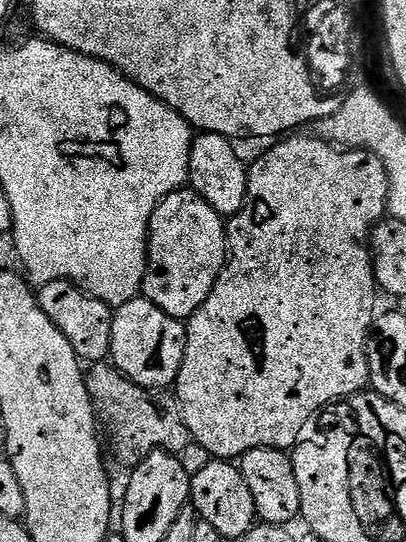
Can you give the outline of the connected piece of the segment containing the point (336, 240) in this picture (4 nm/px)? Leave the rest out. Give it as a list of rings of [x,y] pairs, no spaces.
[[[294,133],[289,137],[279,138],[277,142],[270,145],[275,145],[275,147],[268,148],[254,164],[252,162],[249,164],[246,173],[246,203],[235,215],[229,216],[228,222],[226,223],[226,246],[228,248],[226,266],[222,268],[222,272],[216,281],[216,285],[212,289],[212,293],[208,293],[208,301],[204,301],[204,305],[200,305],[200,309],[196,309],[196,313],[190,316],[186,323],[186,348],[184,349],[182,368],[178,374],[176,396],[178,404],[181,407],[183,421],[190,431],[191,440],[195,443],[199,443],[204,449],[208,449],[210,456],[218,461],[238,461],[252,449],[260,449],[261,447],[275,447],[277,451],[286,451],[287,449],[293,448],[300,437],[300,429],[304,429],[304,425],[308,420],[314,418],[319,411],[329,407],[330,404],[335,401],[341,401],[355,393],[365,392],[370,382],[370,366],[368,365],[368,357],[366,356],[366,340],[376,318],[374,302],[377,301],[378,295],[380,296],[378,279],[374,275],[372,232],[387,214],[390,201],[390,178],[386,172],[384,161],[380,161],[380,157],[376,157],[371,151],[365,149],[339,149],[335,144],[319,137],[317,134],[314,134],[315,136],[302,134],[306,133]]]

